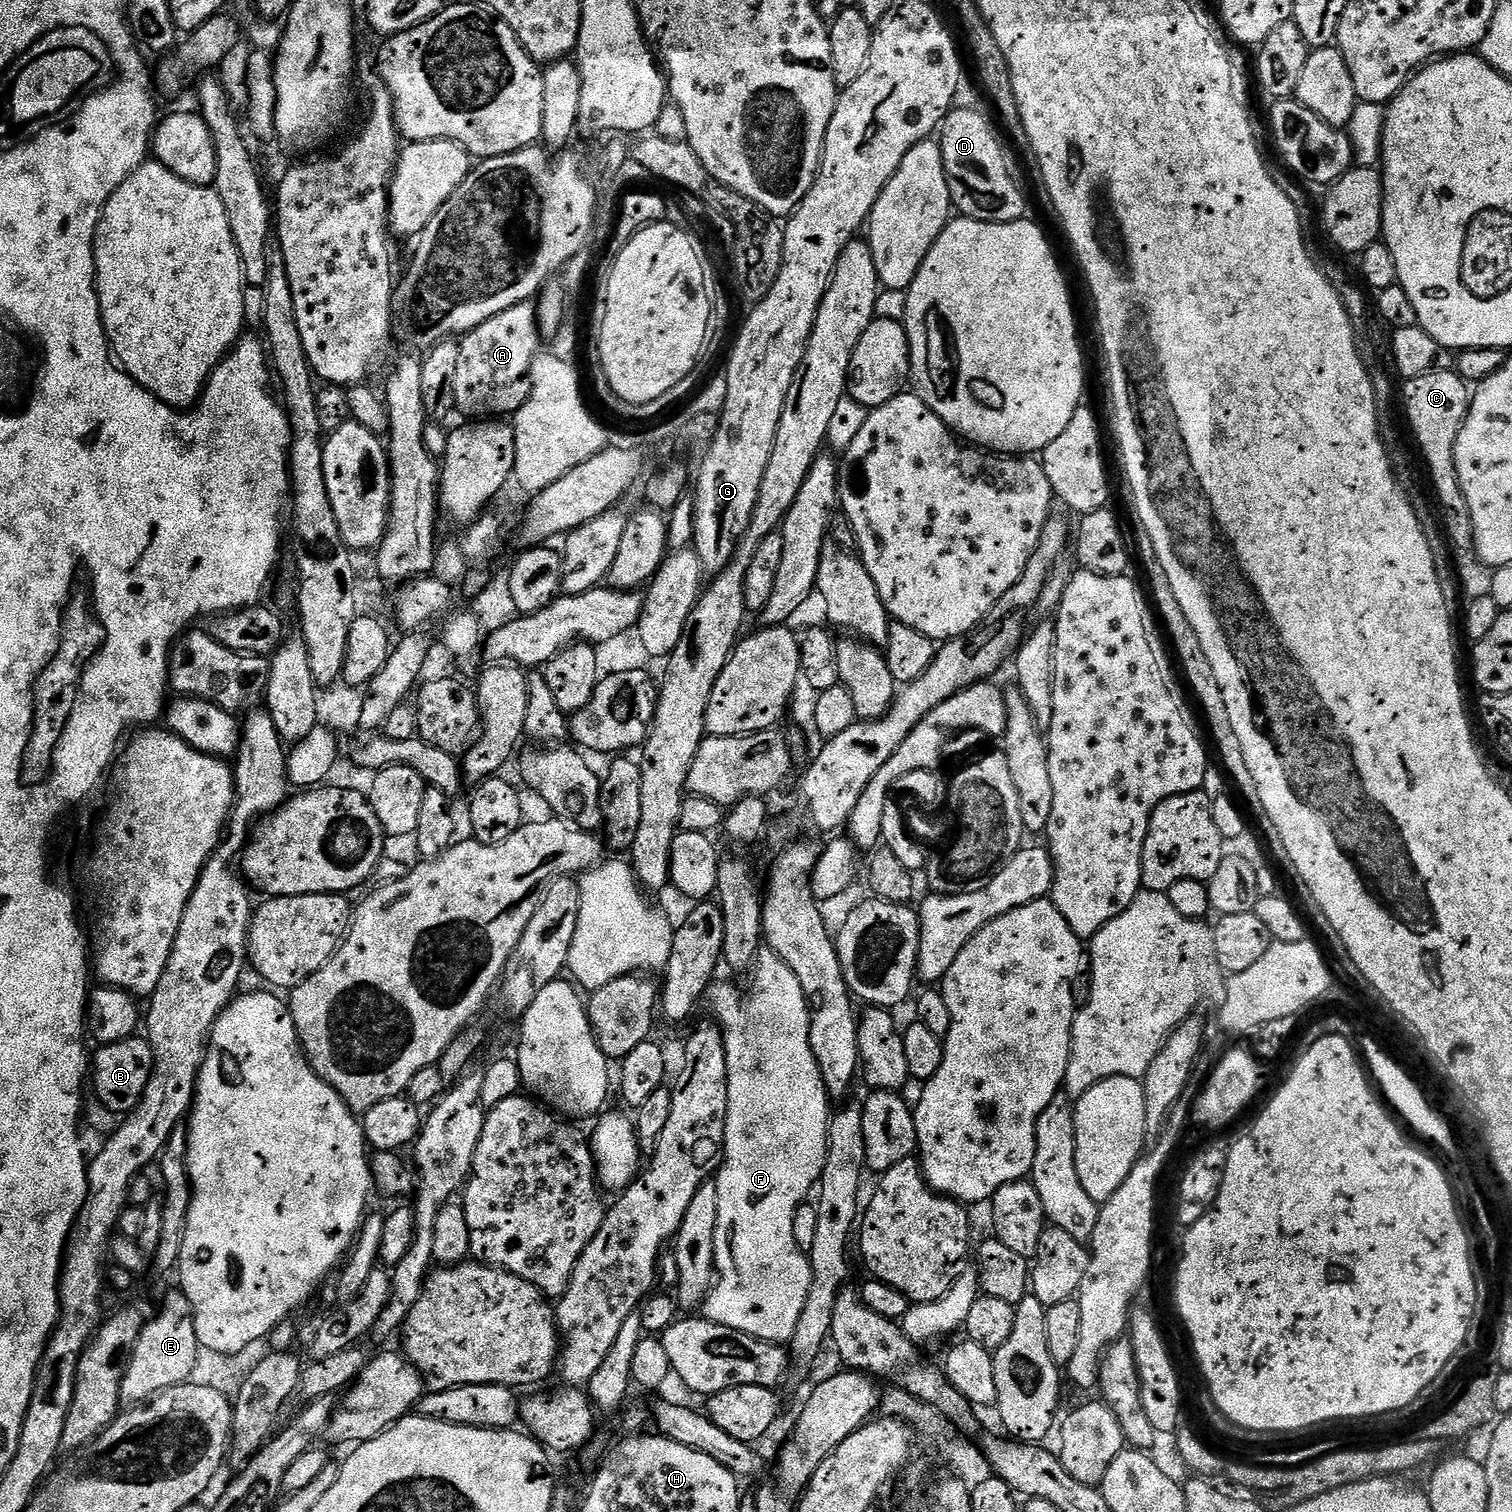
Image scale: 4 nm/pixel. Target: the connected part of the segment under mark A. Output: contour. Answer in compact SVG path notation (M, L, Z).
M523 300L502 314L494 314L482 326L465 332L459 341L458 370L454 370L454 404L466 418L500 418L513 415L532 389L532 361L542 347L536 331L536 306Z

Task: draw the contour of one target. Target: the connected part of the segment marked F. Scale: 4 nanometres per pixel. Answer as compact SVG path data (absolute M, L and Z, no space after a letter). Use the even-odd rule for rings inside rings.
M771 950L761 951L756 972L756 1000L740 1000L736 988L732 984L713 983L706 993L706 1004L712 1007L711 1015L719 1024L724 1035L726 1066L728 1067L728 1113L726 1114L726 1138L724 1139L724 1163L720 1165L714 1179L718 1194L718 1222L714 1230L714 1258L716 1259L716 1279L712 1291L708 1293L702 1305L702 1312L707 1319L718 1322L722 1326L730 1326L734 1330L742 1330L751 1336L760 1336L773 1342L791 1341L794 1326L798 1326L798 1314L802 1314L802 1306L806 1306L806 1294L810 1294L812 1266L809 1257L794 1242L794 1210L799 1204L809 1199L810 1193L820 1182L823 1166L827 1156L827 1130L830 1119L828 1103L830 1097L822 1082L822 1074L818 1070L818 1062L814 1058L814 1050L810 1050L810 1018L808 1003L804 997L802 986L798 986L798 978Z

